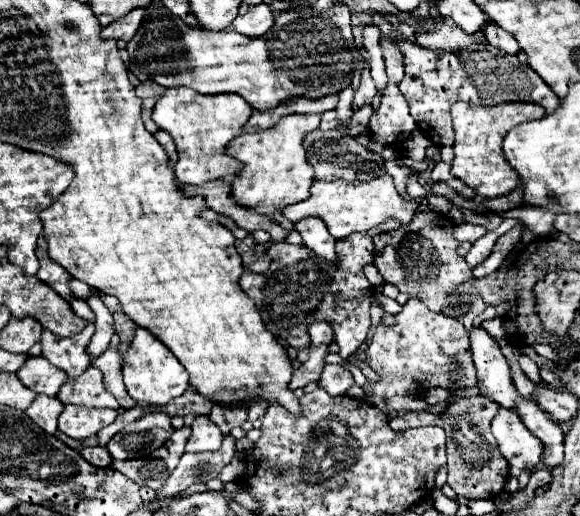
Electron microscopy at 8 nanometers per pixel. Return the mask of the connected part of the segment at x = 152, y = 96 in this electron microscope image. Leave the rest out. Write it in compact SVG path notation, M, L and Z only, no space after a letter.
M145 82L145 84L137 86L137 96L143 100L143 122L149 132L157 130L155 122L151 120L151 110L153 110L155 102L163 96L163 92L165 92L165 88L159 84L153 84L153 82Z

